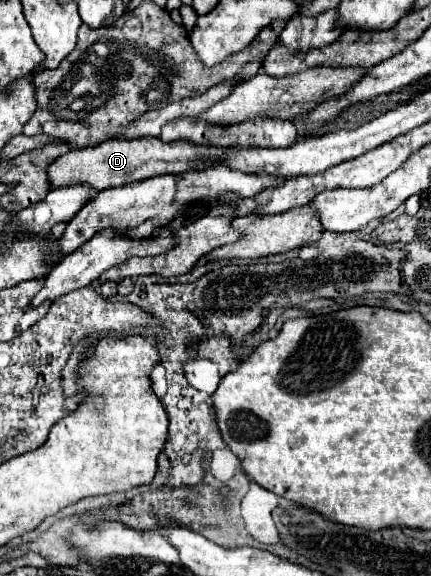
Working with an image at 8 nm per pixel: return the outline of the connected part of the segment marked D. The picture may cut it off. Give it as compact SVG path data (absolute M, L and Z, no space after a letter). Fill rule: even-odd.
M142 137L134 141L104 141L96 147L86 149L70 149L68 153L60 155L54 163L48 165L48 179L50 187L64 187L74 183L88 183L96 191L108 187L120 187L124 183L142 181L162 173L180 173L188 169L202 169L202 165L194 165L200 157L218 157L224 149L206 147L206 145L192 145L186 141L162 143L158 137Z

